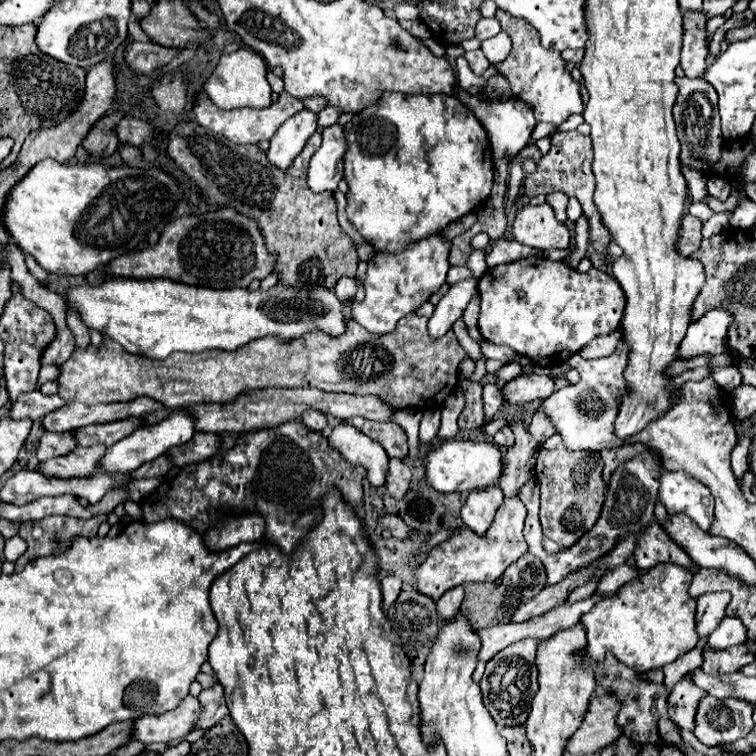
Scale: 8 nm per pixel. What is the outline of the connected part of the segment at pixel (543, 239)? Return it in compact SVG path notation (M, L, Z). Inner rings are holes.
M549 204L523 206L511 226L511 236L519 244L531 246L535 250L555 250L569 248L569 230L559 224L553 208Z

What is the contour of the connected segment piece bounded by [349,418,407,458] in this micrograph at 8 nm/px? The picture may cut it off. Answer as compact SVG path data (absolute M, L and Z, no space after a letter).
M363 418L349 420L357 430L367 434L371 440L379 442L389 458L405 458L407 456L407 436L405 432L393 422L371 422Z

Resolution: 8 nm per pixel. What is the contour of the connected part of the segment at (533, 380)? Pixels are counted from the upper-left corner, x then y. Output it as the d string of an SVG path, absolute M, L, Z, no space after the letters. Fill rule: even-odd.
M523 374L507 384L503 384L503 404L505 406L521 406L533 400L545 400L553 394L553 378L543 374Z

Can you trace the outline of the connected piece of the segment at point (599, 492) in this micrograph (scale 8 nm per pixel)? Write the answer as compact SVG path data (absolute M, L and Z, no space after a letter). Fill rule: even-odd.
M553 434L537 450L535 478L541 486L541 526L543 534L557 542L561 548L569 548L593 528L599 518L603 500L605 500L605 482L603 482L603 460L591 462L569 462L569 450L565 448L559 434Z

